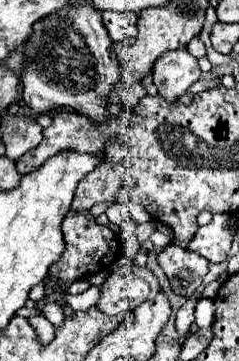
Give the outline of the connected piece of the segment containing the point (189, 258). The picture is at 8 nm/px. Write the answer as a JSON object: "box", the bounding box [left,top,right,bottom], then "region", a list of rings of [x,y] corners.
{"box":[158,245,208,297],"region":[[[176,245],[164,247],[158,255],[158,265],[170,281],[172,291],[184,297],[192,297],[208,273],[208,261],[204,257]]]}

